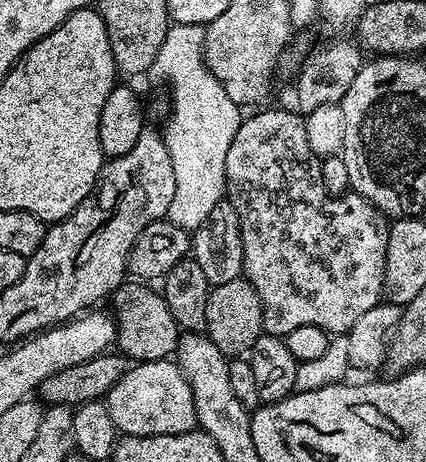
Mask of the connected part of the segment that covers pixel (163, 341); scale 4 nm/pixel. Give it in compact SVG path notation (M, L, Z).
M127 281L114 292L113 314L116 318L116 347L131 361L156 361L170 359L178 350L180 328L165 303L162 293L153 291L153 286L138 281Z

